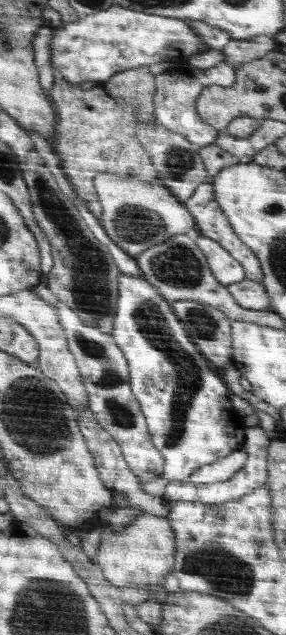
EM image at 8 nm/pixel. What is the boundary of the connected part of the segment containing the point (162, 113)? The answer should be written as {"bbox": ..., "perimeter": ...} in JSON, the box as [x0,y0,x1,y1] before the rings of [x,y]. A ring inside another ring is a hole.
{"bbox":[153,62,237,148],"perimeter":[[[225,62],[218,63],[208,69],[189,68],[187,70],[168,70],[155,77],[155,96],[153,109],[155,118],[160,125],[176,134],[183,135],[192,143],[198,144],[201,148],[213,145],[216,138],[222,132],[212,127],[210,123],[200,119],[198,108],[195,102],[203,92],[203,89],[210,85],[230,86],[237,80],[235,69]]]}

